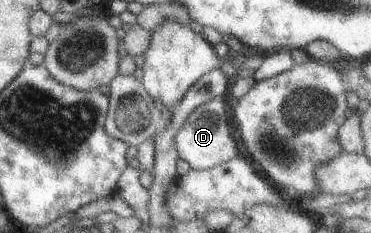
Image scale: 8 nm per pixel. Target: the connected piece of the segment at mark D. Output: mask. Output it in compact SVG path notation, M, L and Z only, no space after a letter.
M213 98L193 108L182 121L180 128L173 138L176 154L190 169L207 169L238 154L235 141L229 135L227 119L225 118L225 105L222 98Z

